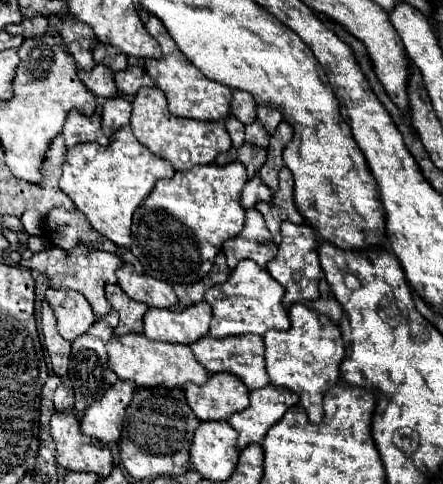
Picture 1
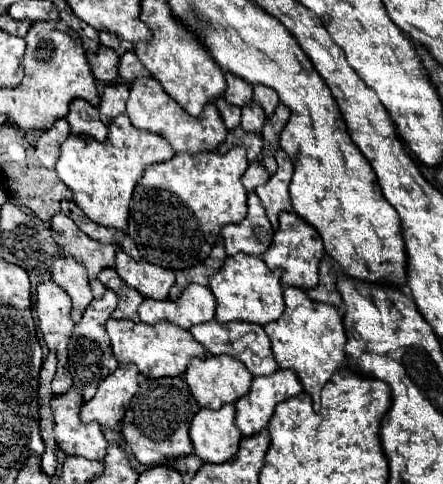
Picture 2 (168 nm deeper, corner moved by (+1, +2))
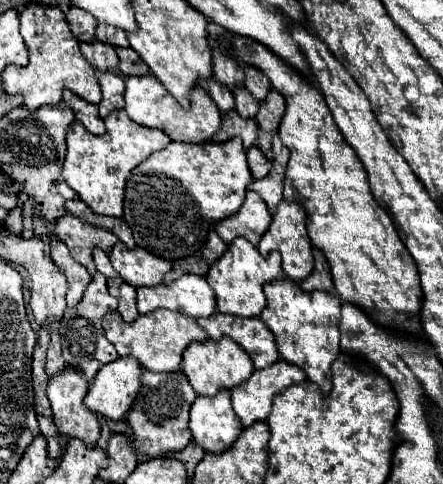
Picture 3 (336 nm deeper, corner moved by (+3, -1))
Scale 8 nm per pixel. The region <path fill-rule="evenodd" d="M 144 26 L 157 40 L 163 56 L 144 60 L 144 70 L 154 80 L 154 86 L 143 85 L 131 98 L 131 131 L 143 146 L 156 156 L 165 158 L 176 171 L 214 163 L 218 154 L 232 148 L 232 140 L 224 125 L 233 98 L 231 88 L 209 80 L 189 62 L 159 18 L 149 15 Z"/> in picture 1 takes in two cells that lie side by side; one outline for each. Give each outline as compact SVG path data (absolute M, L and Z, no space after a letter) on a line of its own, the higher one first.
M149 15L144 26L148 34L151 34L157 40L163 54L159 59L145 59L144 70L154 80L154 85L163 90L171 114L177 117L208 122L224 120L230 113L230 104L233 98L231 88L228 88L225 84L209 80L192 62L189 62L174 44L159 18Z
M143 85L131 98L131 131L135 138L153 154L165 158L176 171L189 170L192 166L211 164L216 156L232 148L224 120L208 122L177 117L171 114L165 94L157 85Z

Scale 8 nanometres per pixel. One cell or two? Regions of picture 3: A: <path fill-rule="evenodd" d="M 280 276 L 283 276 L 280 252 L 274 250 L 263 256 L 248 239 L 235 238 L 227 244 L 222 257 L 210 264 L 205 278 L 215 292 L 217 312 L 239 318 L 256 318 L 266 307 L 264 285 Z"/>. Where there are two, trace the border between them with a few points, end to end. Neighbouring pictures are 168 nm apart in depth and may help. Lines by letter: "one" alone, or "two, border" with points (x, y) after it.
A: one

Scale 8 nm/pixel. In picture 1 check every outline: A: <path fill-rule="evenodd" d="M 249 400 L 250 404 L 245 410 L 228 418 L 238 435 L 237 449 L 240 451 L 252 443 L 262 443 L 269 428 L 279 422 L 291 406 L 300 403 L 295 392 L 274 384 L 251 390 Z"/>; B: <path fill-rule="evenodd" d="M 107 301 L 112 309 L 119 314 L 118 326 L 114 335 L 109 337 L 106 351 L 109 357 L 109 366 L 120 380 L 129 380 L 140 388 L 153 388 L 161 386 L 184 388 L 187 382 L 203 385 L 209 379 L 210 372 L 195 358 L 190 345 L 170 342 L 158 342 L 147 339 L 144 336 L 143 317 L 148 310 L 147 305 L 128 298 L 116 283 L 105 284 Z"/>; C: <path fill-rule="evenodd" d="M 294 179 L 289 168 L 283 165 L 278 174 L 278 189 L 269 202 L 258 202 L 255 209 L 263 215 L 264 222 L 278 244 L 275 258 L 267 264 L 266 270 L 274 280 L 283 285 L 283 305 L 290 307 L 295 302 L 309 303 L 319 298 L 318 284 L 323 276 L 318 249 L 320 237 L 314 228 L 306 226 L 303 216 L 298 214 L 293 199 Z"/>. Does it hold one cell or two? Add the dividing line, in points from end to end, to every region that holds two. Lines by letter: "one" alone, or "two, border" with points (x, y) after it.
A: one
B: two, border (143, 333), (130, 331), (114, 335)
C: two, border (305, 224), (285, 220), (279, 226), (281, 239), (278, 244)

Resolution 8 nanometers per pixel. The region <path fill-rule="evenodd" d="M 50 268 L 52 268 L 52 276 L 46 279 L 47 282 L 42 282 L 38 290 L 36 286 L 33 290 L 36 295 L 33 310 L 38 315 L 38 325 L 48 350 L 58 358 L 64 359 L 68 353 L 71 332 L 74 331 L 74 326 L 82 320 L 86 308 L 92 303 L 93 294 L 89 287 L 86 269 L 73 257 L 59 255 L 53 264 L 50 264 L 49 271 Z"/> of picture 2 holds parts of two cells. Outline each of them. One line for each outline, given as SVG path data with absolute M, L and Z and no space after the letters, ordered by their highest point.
M64 255L55 258L53 264L49 266L49 271L50 268L52 268L52 276L49 276L49 280L69 294L72 304L70 319L75 325L79 324L83 313L93 300L86 269L73 257L64 257Z
M46 280L38 290L36 286L33 290L36 295L33 310L38 315L38 325L48 350L64 359L75 326L70 319L71 298L55 282Z

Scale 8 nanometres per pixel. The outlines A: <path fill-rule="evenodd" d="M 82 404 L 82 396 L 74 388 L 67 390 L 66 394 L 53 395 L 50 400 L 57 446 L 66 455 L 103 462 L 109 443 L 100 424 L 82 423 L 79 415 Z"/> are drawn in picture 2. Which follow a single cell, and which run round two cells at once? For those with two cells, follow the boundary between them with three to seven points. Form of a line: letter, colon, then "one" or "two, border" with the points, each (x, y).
A: one

